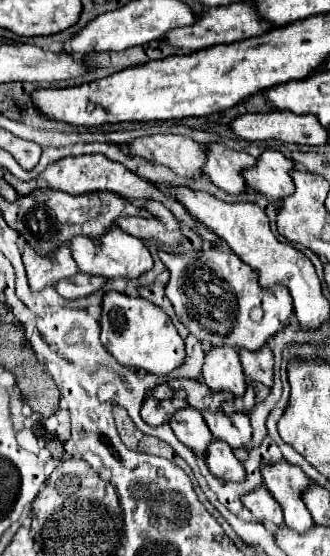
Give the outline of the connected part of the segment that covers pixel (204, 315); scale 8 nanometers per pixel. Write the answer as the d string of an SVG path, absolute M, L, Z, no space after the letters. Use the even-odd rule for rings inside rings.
M217 240L209 250L187 254L191 256L159 252L159 258L171 272L165 294L171 300L179 322L183 322L201 342L259 352L269 338L289 324L293 302L287 290L283 290L283 286L279 286L279 290L259 290L255 272L233 252L223 252L221 240ZM251 314L261 314L261 318L253 320Z

